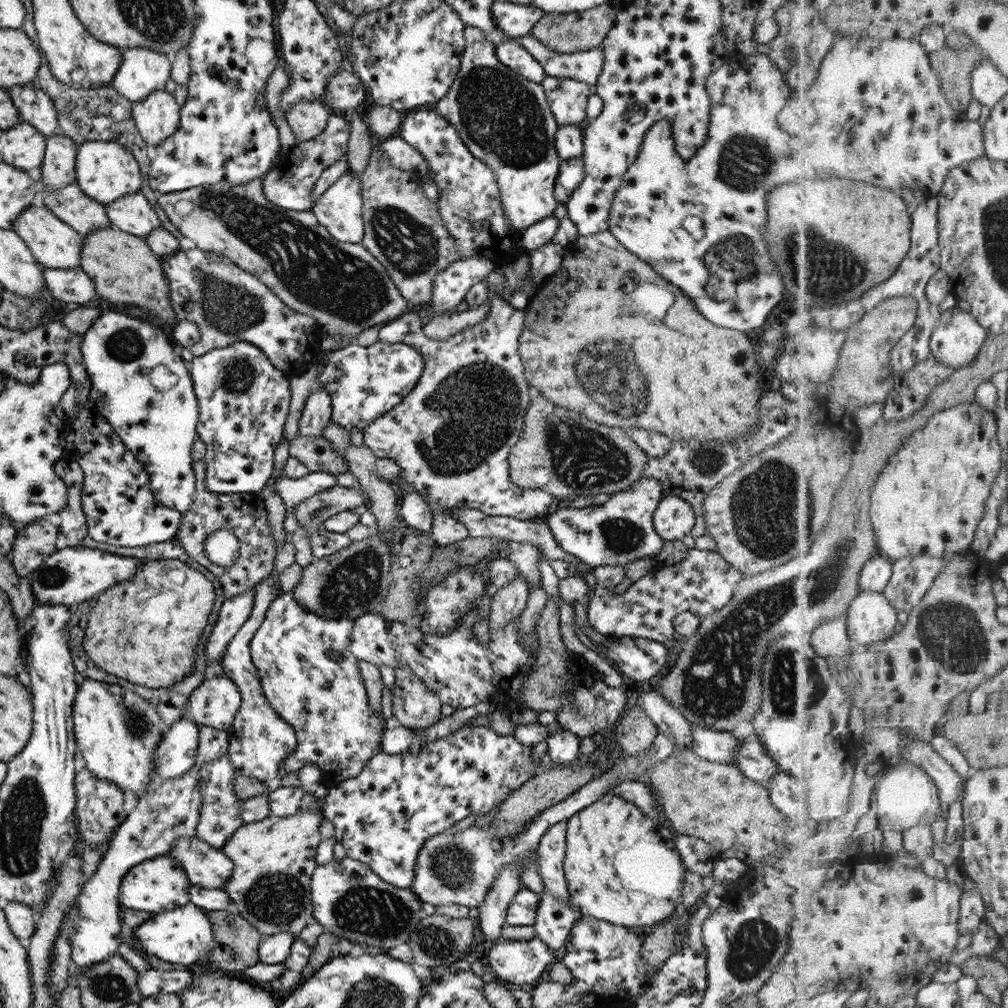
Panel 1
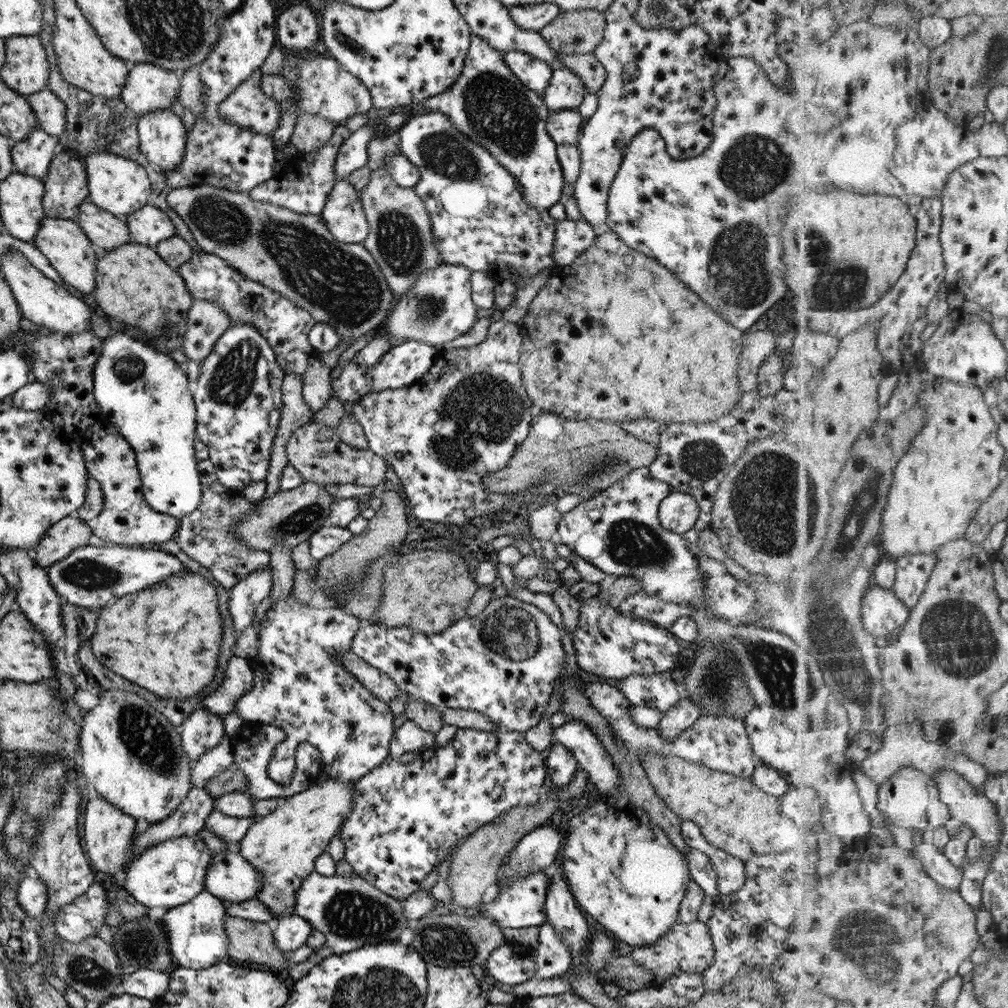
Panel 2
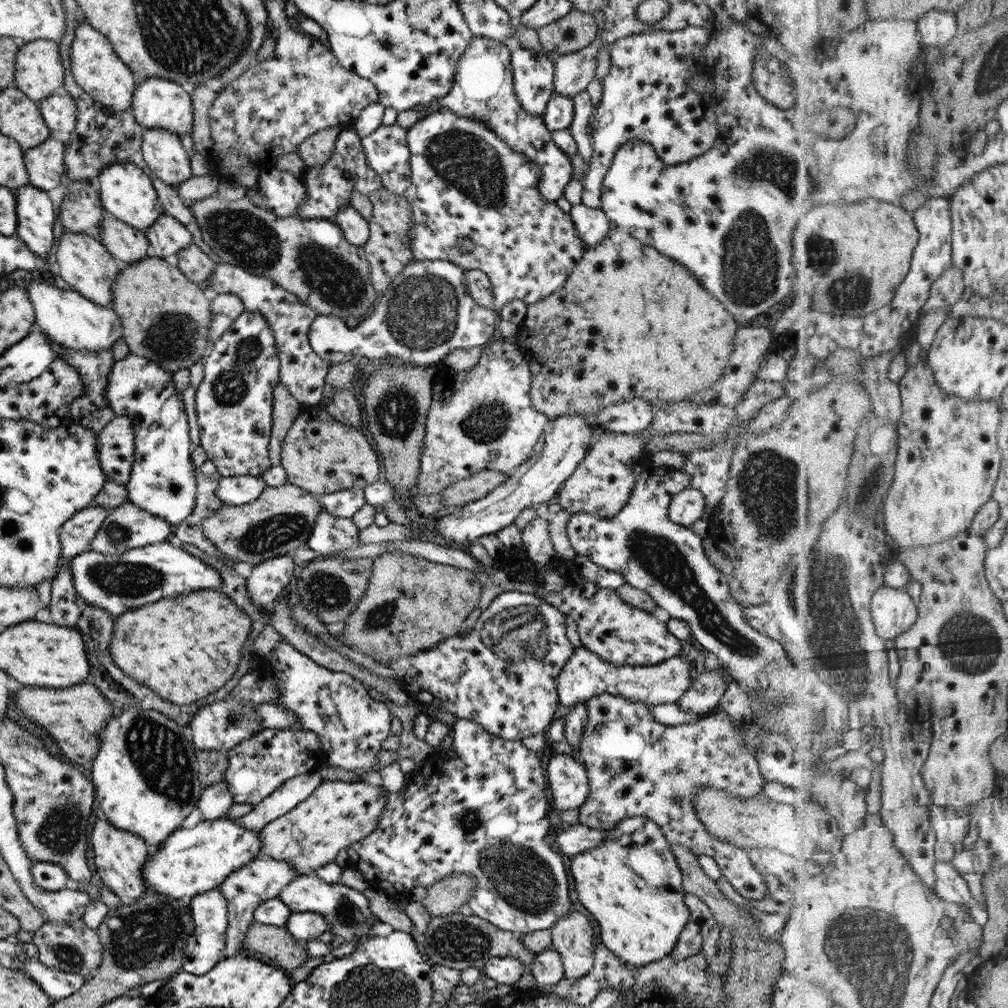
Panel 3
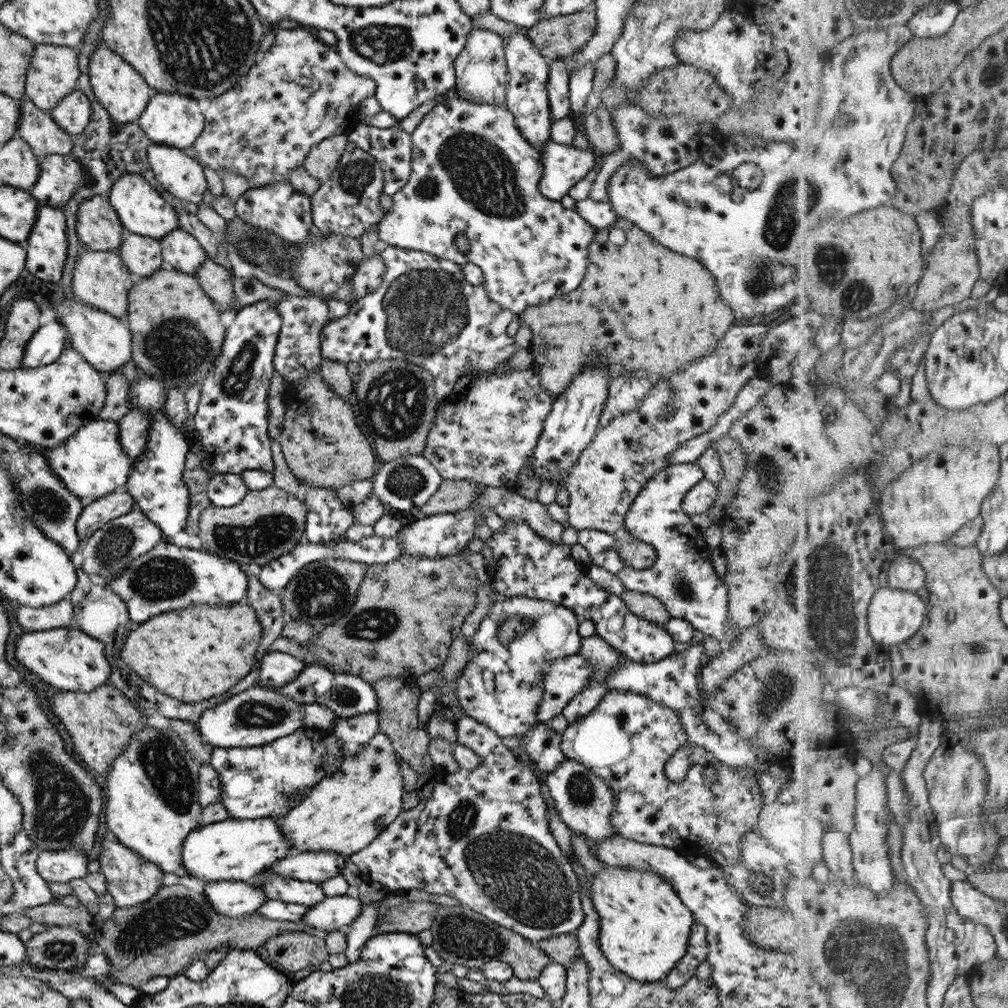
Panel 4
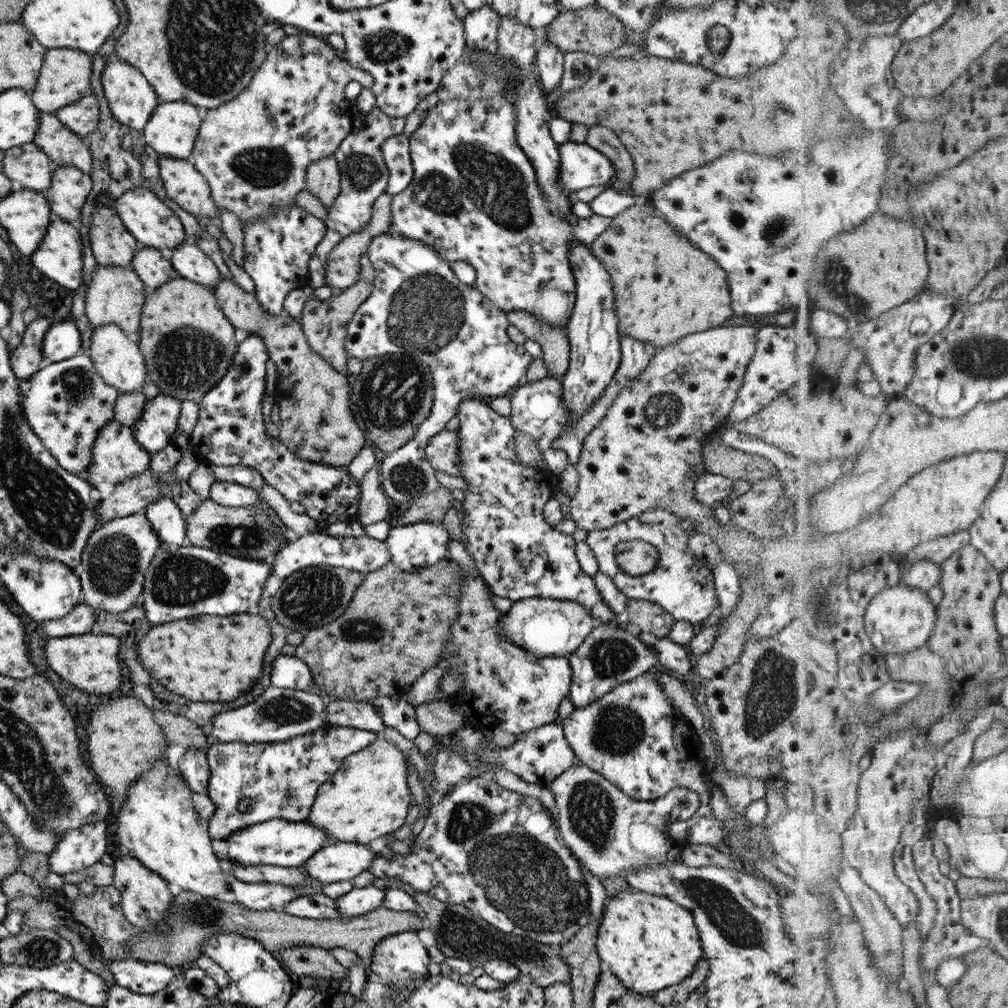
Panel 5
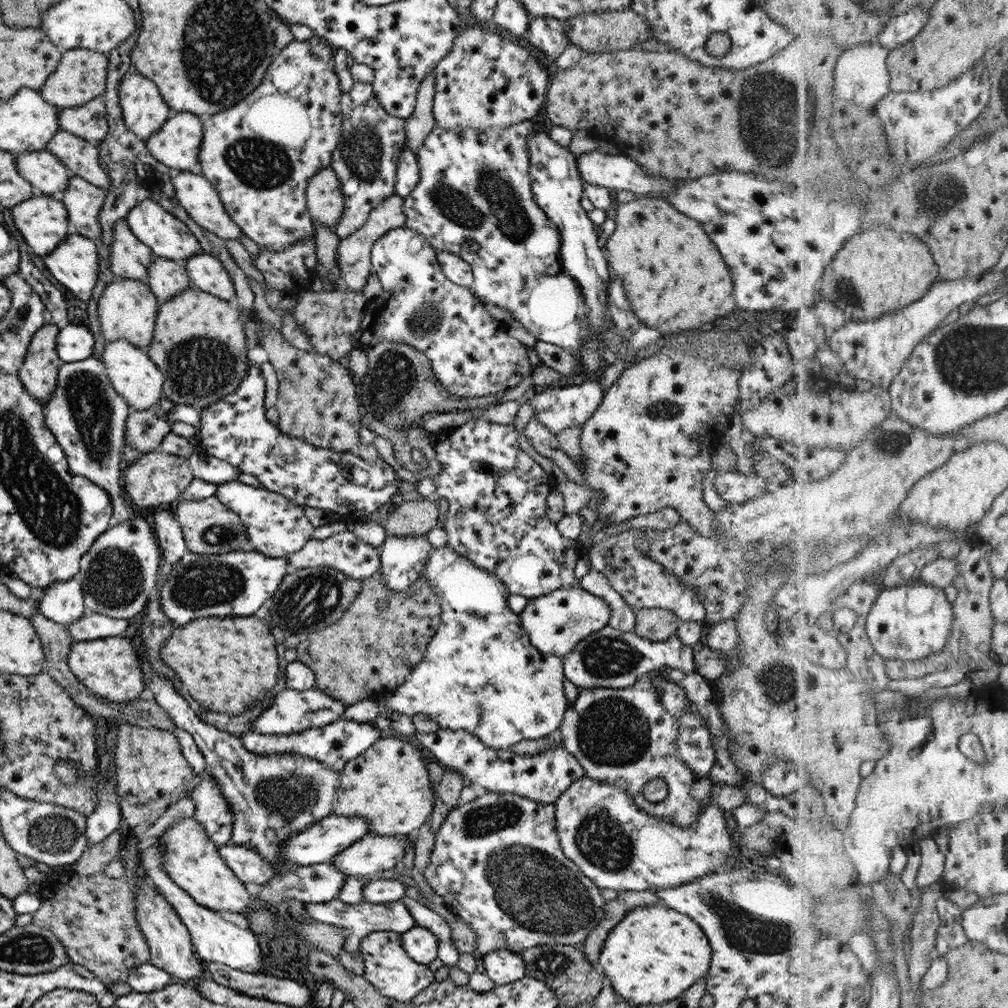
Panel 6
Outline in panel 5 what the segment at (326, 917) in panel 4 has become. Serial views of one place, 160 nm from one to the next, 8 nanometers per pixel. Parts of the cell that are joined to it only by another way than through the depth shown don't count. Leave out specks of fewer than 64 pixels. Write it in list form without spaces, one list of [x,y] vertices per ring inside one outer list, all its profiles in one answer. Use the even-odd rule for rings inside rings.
[[[374,885],[365,887],[353,887],[344,895],[334,899],[334,907],[341,917],[357,916],[365,914],[382,906],[385,889],[377,889]]]

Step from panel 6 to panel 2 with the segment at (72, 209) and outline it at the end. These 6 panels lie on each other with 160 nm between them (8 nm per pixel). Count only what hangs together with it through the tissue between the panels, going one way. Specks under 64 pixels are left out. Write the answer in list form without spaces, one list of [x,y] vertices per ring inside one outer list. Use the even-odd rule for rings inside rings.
[[[39,128],[10,147],[13,170],[43,180],[55,150],[55,137]]]

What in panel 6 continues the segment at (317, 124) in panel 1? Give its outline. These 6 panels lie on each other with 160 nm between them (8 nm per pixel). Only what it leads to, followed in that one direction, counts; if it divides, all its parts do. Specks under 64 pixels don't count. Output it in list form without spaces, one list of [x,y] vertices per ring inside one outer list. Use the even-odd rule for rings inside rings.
[[[325,167],[314,172],[306,183],[306,214],[333,229],[343,210],[342,192],[336,174],[331,167]]]

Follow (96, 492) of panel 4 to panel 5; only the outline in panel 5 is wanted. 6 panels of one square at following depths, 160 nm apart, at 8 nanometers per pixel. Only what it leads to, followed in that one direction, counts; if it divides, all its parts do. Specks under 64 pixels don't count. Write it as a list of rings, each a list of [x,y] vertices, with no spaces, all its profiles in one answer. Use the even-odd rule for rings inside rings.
[[[115,419],[105,423],[100,431],[96,432],[92,446],[88,482],[91,487],[96,487],[103,482],[117,485],[139,475],[139,472],[149,470],[150,453],[147,453],[140,444],[137,444],[128,426],[123,426]]]

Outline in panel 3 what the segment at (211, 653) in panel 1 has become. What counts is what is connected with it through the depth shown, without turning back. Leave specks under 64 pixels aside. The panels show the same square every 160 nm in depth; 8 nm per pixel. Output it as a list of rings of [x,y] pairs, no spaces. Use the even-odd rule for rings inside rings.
[[[291,554],[256,564],[251,569],[251,574],[244,578],[249,601],[264,608],[270,606],[285,587],[290,587],[297,569]]]

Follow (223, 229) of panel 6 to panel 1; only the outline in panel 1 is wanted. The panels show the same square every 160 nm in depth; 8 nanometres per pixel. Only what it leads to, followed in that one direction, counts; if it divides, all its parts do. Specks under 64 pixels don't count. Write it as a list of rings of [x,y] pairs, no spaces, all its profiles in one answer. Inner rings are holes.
[[[165,89],[150,92],[132,106],[132,120],[145,144],[154,147],[167,138],[179,124],[179,108]]]

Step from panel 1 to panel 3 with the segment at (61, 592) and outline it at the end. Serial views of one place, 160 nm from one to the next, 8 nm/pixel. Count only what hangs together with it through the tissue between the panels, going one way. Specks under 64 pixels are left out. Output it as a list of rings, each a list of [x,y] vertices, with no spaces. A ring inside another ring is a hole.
[[[172,539],[132,548],[116,555],[85,550],[68,564],[77,597],[87,605],[110,612],[114,617],[165,598],[185,596],[189,592],[221,592],[219,573],[213,567],[181,549]]]

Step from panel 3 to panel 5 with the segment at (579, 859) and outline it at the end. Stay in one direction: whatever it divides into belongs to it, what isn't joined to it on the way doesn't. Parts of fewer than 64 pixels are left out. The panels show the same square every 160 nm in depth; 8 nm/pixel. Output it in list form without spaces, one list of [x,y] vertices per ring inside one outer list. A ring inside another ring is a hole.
[[[623,889],[604,900],[595,949],[603,966],[635,994],[652,996],[685,980],[702,958],[701,941],[690,911],[662,896]]]

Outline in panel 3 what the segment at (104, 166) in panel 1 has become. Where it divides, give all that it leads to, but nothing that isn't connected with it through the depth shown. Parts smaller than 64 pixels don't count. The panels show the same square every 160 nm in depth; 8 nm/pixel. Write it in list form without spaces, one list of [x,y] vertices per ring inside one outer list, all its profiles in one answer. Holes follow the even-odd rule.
[[[119,163],[102,168],[94,185],[103,210],[130,227],[145,230],[163,213],[148,175],[137,165]]]

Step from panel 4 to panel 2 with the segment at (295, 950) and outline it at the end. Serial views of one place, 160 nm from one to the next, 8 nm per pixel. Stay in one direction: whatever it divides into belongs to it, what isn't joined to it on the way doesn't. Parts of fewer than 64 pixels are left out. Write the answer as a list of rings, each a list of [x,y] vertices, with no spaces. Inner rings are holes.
[[[225,915],[223,929],[228,939],[226,959],[229,962],[249,962],[273,967],[286,966],[287,952],[279,951],[273,932],[264,922]]]

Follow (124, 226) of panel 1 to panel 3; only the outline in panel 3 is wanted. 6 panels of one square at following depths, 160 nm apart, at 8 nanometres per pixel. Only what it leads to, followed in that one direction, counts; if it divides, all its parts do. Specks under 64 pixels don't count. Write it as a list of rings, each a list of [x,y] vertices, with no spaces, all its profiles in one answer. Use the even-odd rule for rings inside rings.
[[[161,213],[144,231],[151,255],[173,261],[181,248],[192,242],[190,232],[174,218]]]

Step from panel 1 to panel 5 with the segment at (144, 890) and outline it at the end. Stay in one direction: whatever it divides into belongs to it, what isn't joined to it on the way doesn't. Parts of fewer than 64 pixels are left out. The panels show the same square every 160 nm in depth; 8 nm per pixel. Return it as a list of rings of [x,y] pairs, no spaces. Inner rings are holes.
[[[271,819],[242,828],[241,831],[226,836],[221,842],[227,847],[224,858],[230,862],[238,862],[245,866],[271,864],[278,867],[299,868],[315,851],[318,851],[318,848],[330,844],[332,840],[326,836],[324,830],[315,828],[305,820],[289,822]]]

